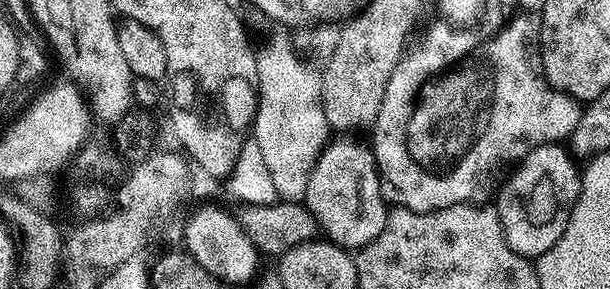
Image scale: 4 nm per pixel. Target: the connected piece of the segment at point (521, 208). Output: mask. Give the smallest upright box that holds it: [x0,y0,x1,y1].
[496,145,582,260]

